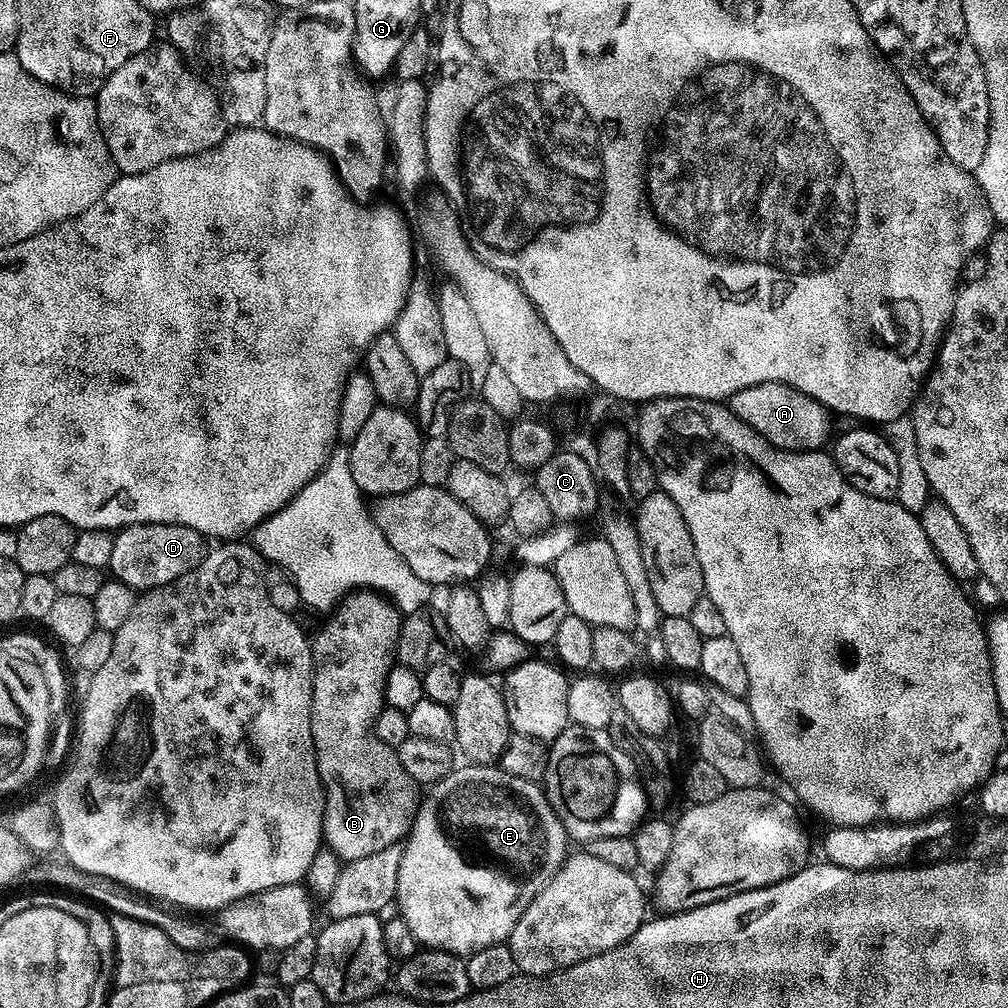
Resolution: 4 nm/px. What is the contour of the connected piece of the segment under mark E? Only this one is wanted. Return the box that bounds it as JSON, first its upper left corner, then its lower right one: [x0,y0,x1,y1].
[394,763,570,958]

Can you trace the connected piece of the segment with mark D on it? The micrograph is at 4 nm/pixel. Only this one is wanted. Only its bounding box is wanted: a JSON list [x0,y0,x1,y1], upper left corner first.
[107,524,206,594]

